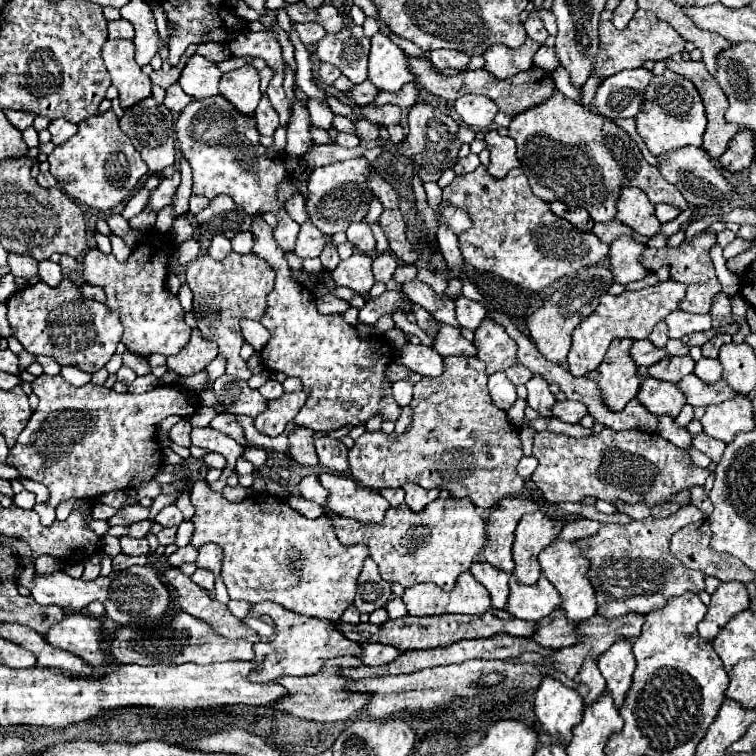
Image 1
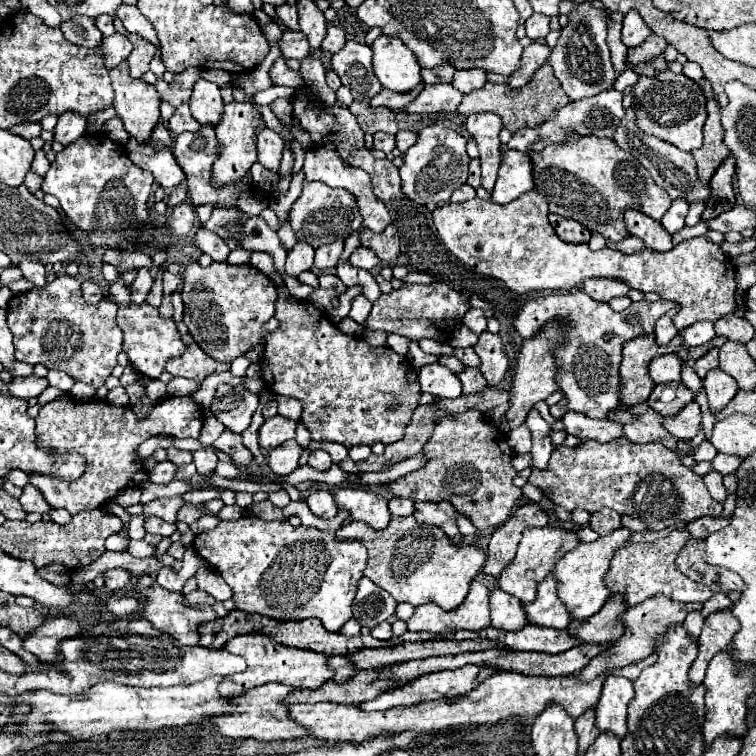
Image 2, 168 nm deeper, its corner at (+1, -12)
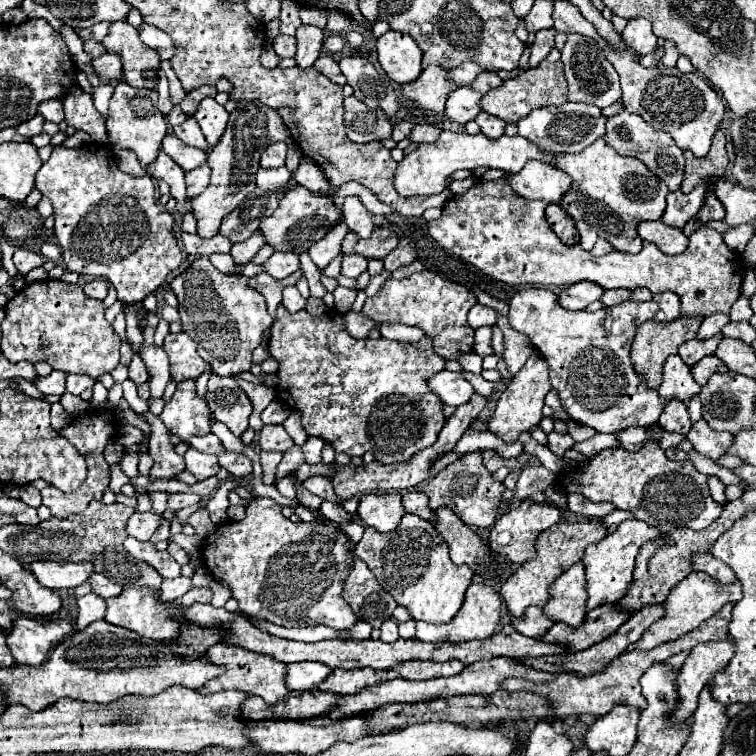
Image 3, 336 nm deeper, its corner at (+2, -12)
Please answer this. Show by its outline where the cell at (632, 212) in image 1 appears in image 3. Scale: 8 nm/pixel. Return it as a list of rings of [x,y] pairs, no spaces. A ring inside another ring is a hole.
[[[661,220],[639,224],[639,236],[655,244],[663,254],[681,254],[687,248],[687,236],[679,228],[669,228]]]

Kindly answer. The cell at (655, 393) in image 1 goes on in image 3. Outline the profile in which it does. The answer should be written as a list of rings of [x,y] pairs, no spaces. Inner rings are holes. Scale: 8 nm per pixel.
[[[699,420],[697,424],[693,424],[687,440],[691,440],[697,452],[709,456],[711,460],[717,460],[729,452],[729,444],[733,444],[733,434],[711,430],[705,420]]]

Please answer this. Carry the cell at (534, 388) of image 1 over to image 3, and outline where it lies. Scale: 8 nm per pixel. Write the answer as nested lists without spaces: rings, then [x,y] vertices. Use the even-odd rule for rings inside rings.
[[[527,466],[517,478],[517,486],[513,490],[515,496],[507,502],[507,506],[517,504],[533,494],[545,492],[545,488],[553,484],[553,480],[555,480],[555,474],[549,472],[545,466]]]

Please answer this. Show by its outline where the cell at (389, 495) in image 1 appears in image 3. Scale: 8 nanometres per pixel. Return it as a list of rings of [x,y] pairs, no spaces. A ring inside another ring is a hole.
[[[411,490],[403,496],[403,506],[407,512],[411,514],[417,514],[419,518],[425,518],[429,522],[435,522],[435,512],[429,508],[429,498],[423,494],[423,492],[417,492],[417,490]]]

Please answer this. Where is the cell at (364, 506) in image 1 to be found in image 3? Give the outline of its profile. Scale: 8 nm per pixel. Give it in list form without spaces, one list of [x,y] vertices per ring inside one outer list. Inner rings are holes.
[[[365,494],[357,514],[365,526],[373,526],[377,532],[393,532],[399,526],[405,508],[401,508],[401,494]]]

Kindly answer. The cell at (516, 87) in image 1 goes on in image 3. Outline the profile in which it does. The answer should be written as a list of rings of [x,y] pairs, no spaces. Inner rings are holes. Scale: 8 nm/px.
[[[543,60],[537,68],[525,70],[517,78],[505,80],[503,86],[485,94],[483,100],[481,100],[481,106],[483,106],[485,112],[499,116],[505,122],[517,122],[521,118],[529,116],[529,112],[535,110],[535,108],[561,106],[565,102],[567,102],[567,80],[565,80],[565,74],[563,74],[561,60],[557,60],[557,62]]]

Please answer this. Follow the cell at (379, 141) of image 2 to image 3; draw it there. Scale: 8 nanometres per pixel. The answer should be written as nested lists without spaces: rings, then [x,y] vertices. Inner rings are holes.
[[[399,120],[395,126],[393,126],[393,140],[395,142],[401,142],[403,138],[409,136],[409,132],[413,130],[413,122],[405,122],[405,120]]]

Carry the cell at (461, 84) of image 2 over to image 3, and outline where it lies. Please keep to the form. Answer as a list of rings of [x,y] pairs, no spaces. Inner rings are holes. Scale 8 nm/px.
[[[483,72],[483,74],[479,74],[479,76],[475,78],[475,82],[471,84],[471,88],[477,90],[477,92],[481,92],[481,94],[487,94],[489,90],[499,88],[501,84],[503,84],[503,80],[501,80],[497,74],[493,74],[493,72]]]

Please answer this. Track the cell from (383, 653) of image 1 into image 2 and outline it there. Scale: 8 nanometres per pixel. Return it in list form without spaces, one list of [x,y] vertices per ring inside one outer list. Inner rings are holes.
[[[330,656],[328,658],[328,664],[334,668],[332,680],[336,680],[336,682],[348,680],[358,670],[358,668],[354,668],[354,664],[350,664],[350,660],[346,656]]]

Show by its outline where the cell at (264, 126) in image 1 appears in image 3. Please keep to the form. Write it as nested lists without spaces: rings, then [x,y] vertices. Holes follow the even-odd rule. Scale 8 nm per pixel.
[[[275,142],[271,144],[263,156],[261,156],[261,168],[265,170],[271,170],[271,168],[279,168],[285,164],[285,152],[287,152],[287,146],[283,142]]]

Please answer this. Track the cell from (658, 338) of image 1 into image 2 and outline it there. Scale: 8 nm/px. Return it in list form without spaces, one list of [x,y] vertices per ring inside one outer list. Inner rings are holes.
[[[676,306],[674,310],[670,310],[670,312],[666,312],[658,322],[656,322],[656,330],[654,330],[654,334],[656,334],[656,344],[658,346],[666,346],[674,336],[676,336],[676,328],[674,328],[674,324],[672,324],[672,316],[676,314],[680,310],[680,306]]]

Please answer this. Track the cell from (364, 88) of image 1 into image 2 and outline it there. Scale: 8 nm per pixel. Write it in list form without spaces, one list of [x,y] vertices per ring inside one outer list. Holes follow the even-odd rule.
[[[420,84],[420,88],[418,90],[414,90],[414,92],[410,92],[410,94],[396,94],[396,92],[392,92],[392,90],[382,90],[382,92],[378,92],[378,96],[374,96],[372,100],[370,100],[370,104],[376,108],[376,106],[384,106],[384,108],[390,108],[390,110],[400,110],[402,106],[406,106],[408,102],[412,102],[416,96],[418,96],[418,92],[424,88],[424,84]]]

